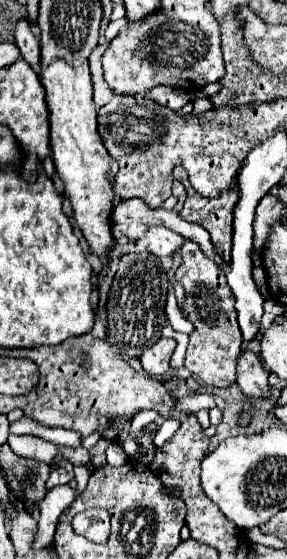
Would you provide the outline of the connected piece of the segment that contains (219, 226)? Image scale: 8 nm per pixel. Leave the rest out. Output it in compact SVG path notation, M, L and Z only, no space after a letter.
M175 167L173 177L179 179L187 189L187 201L181 209L181 217L199 223L203 229L209 231L215 253L231 267L231 235L233 235L233 207L239 199L237 185L229 189L229 193L219 195L217 199L205 199L201 197L193 185L189 183L189 175L185 167Z

